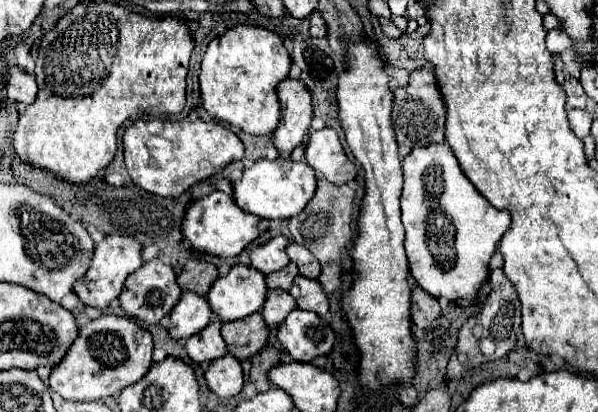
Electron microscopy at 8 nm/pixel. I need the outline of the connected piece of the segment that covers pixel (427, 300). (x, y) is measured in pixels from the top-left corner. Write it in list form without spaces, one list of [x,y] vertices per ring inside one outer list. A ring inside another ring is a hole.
[[[413,286],[413,324],[419,330],[429,330],[429,326],[435,326],[435,320],[439,316],[439,302],[427,292],[423,292],[419,286]]]

